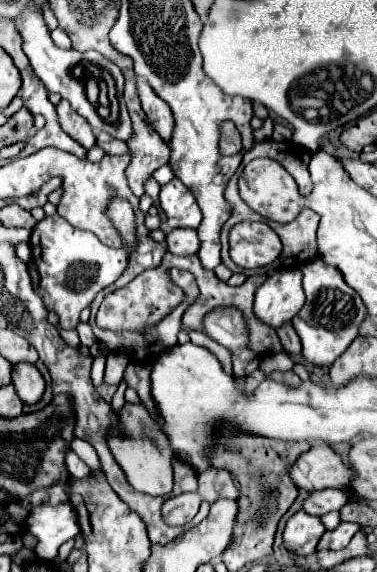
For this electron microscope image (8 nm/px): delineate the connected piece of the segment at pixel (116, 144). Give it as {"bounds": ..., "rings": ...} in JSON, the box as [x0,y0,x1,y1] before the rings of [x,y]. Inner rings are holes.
{"bounds":[96,132,128,154],"rings":[[[102,132],[96,136],[96,146],[100,146],[106,154],[124,154],[128,150],[126,142],[114,140],[110,134],[102,134]]]}

